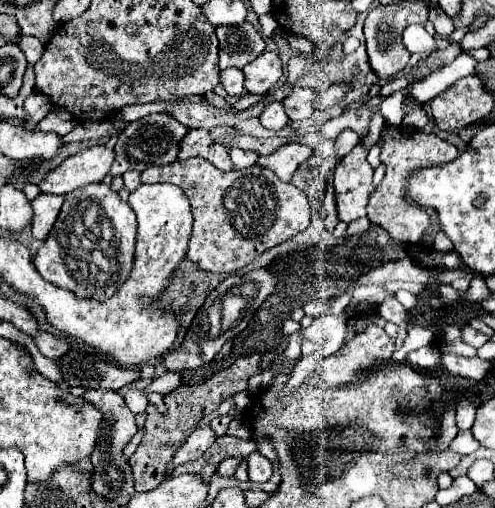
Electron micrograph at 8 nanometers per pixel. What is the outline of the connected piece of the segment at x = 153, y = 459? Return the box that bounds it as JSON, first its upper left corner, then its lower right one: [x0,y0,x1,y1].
[131,353,261,491]

